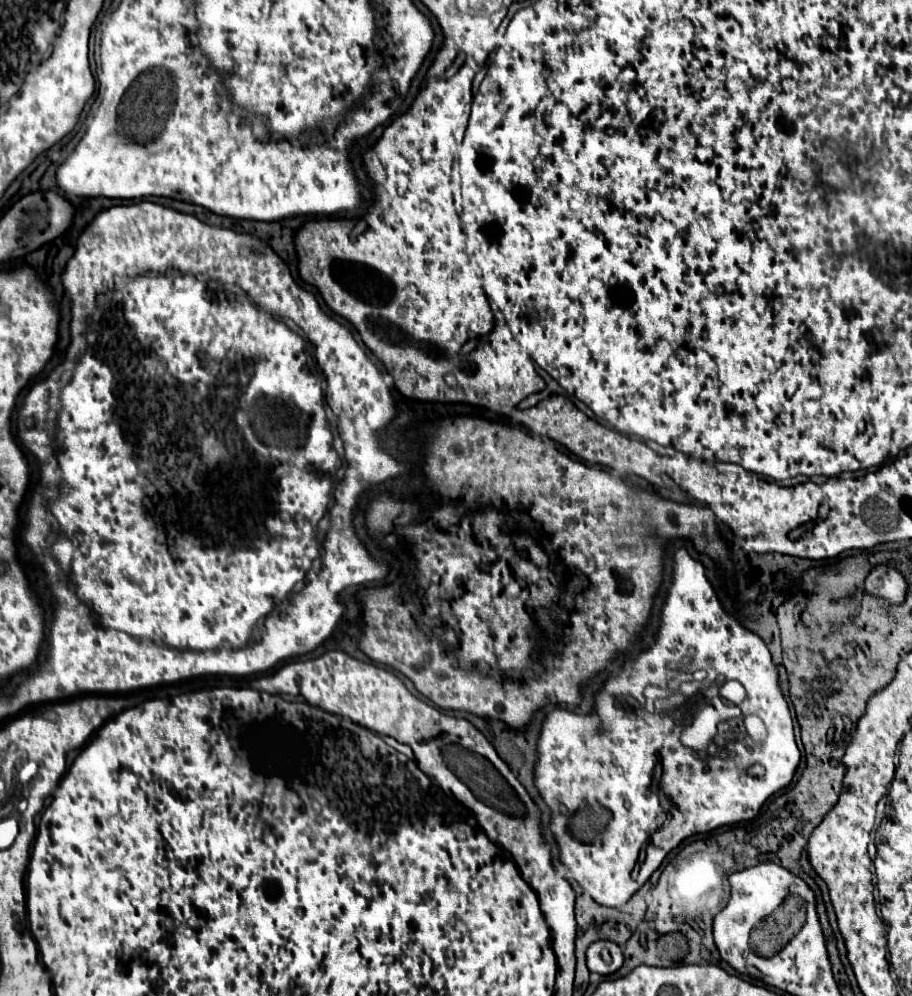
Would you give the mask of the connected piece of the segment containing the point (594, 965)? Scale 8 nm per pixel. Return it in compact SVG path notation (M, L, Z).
M595 941L587 949L587 967L599 975L611 975L623 965L621 947L613 941Z

